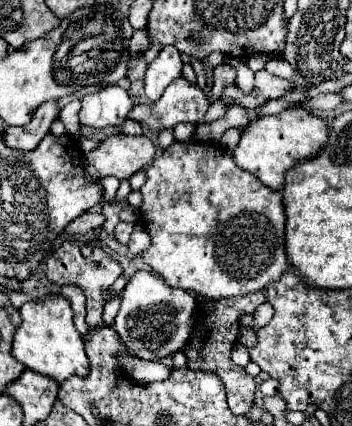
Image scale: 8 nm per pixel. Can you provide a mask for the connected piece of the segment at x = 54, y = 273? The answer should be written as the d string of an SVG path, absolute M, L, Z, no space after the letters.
M65 240L53 254L51 258L47 260L47 278L49 282L61 286L61 284L73 284L73 286L79 286L83 290L83 294L87 296L87 314L85 314L85 322L89 328L97 328L101 324L101 312L103 312L103 298L101 298L101 292L105 288L111 286L111 282L115 282L121 274L123 274L123 268L117 260L109 258L99 246L93 248L91 256L81 256L81 246L83 242L81 240Z

